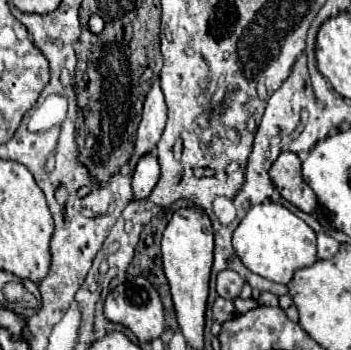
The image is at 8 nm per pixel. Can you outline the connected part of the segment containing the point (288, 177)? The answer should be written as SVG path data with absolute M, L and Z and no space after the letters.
M282 152L270 168L272 184L278 188L282 198L300 208L302 212L312 214L318 206L318 198L314 198L314 190L306 186L300 172L300 158L294 152Z

